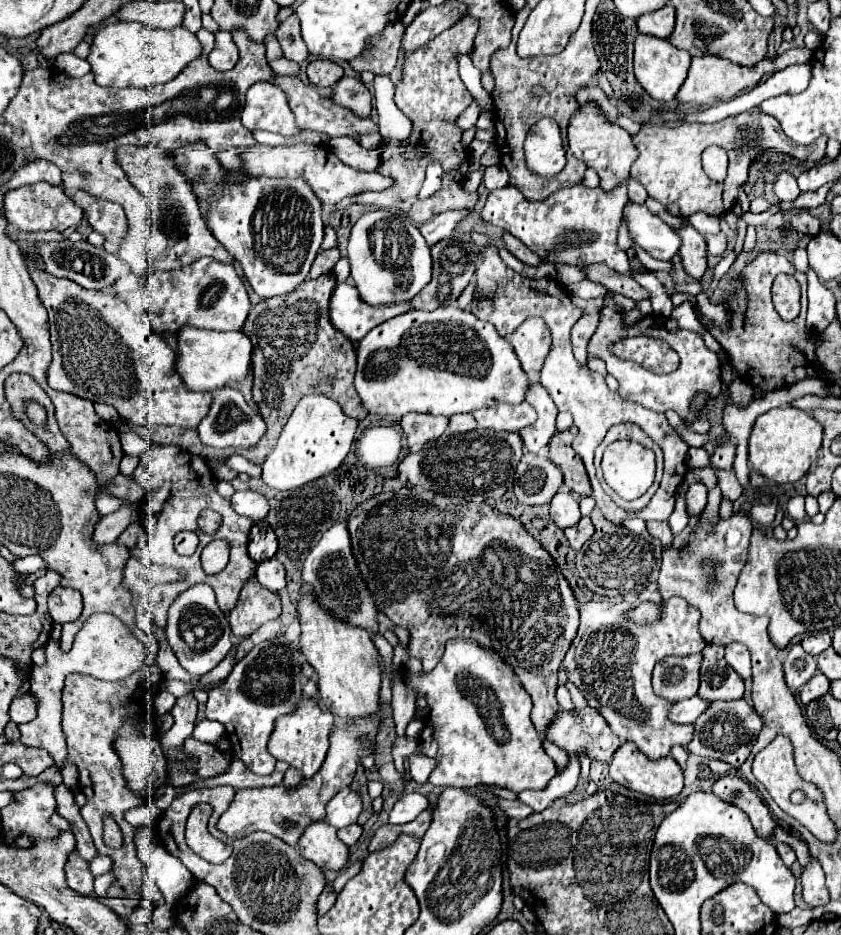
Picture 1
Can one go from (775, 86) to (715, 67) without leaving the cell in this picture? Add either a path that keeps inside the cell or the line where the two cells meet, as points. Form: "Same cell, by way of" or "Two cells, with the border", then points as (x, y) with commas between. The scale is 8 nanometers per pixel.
Two cells, with the border (730, 101), (733, 98), (736, 98), (738, 95), (746, 93), (746, 91), (751, 91), (755, 86), (757, 86), (757, 84), (760, 84)

